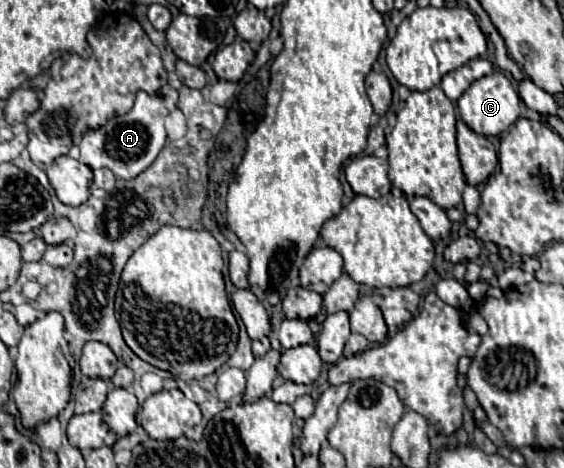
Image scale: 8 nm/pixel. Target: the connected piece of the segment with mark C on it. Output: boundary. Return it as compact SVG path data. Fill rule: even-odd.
M495 70L493 74L483 76L477 82L473 82L463 92L463 96L457 100L457 106L459 106L461 120L473 132L477 132L481 136L497 136L497 134L505 132L519 118L519 94L515 92L509 78L499 70Z

